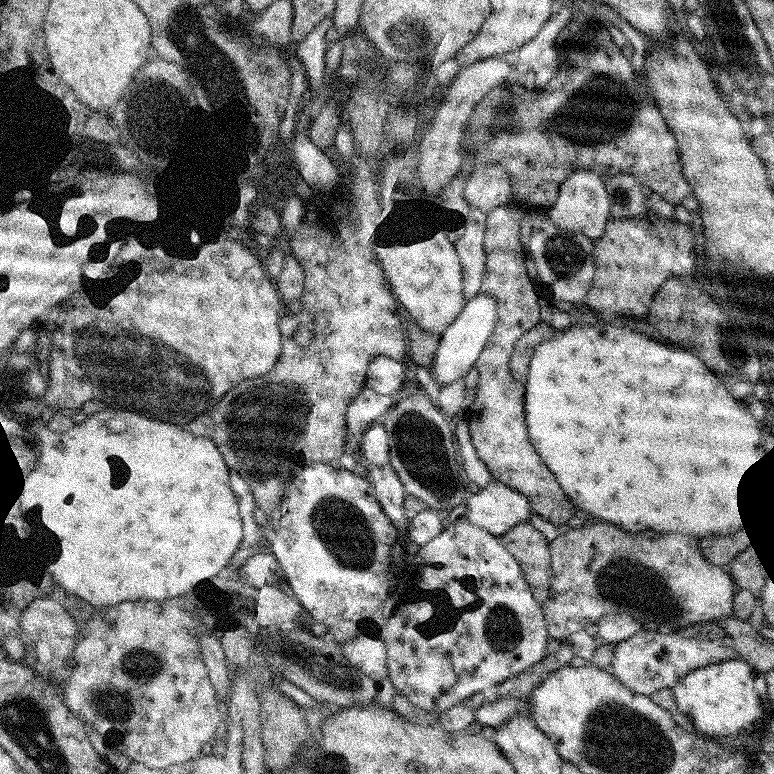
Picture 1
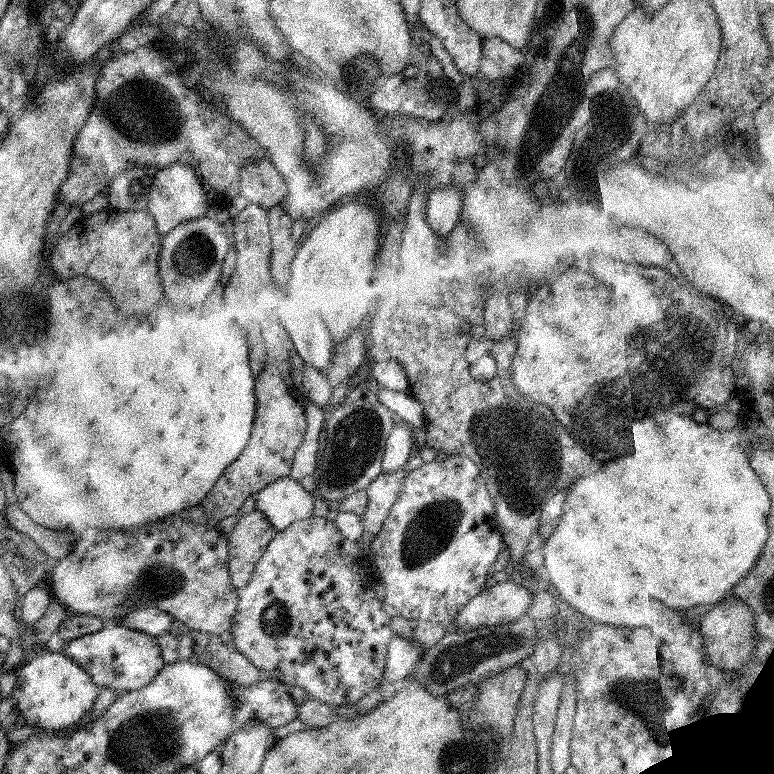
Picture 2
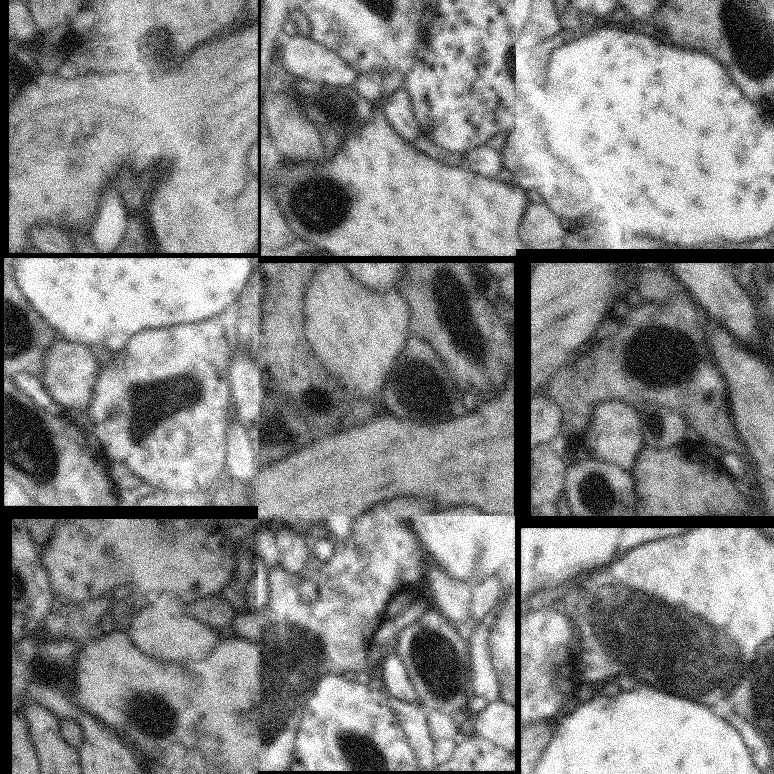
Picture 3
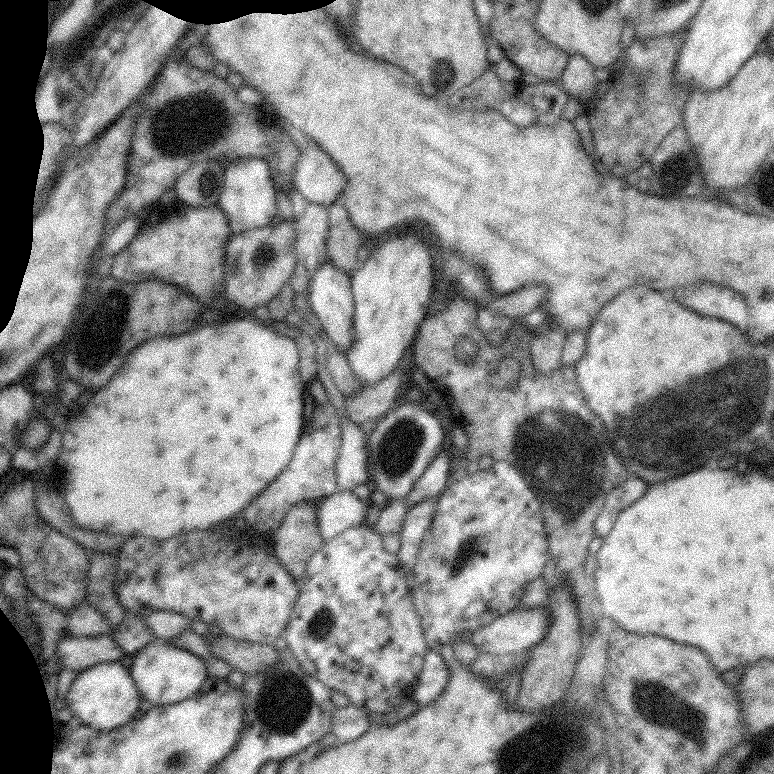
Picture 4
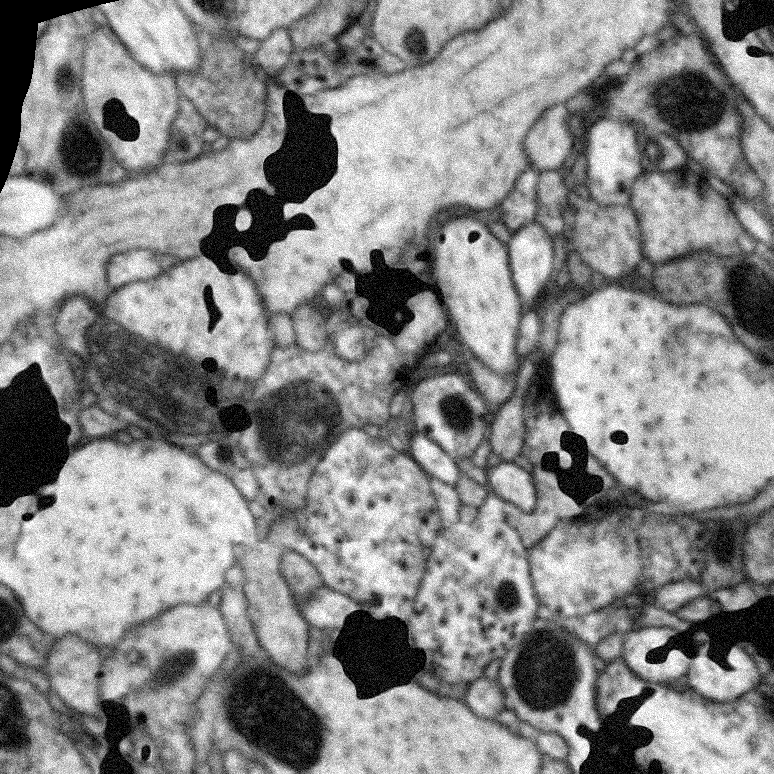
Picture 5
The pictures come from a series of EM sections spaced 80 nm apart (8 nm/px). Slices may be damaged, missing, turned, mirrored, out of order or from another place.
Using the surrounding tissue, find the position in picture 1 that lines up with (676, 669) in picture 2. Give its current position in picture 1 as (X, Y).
(110, 670)

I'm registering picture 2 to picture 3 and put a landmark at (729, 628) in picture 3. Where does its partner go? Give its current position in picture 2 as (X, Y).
(578, 388)

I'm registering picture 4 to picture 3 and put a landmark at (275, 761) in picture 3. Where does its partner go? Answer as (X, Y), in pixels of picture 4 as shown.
(565, 552)

